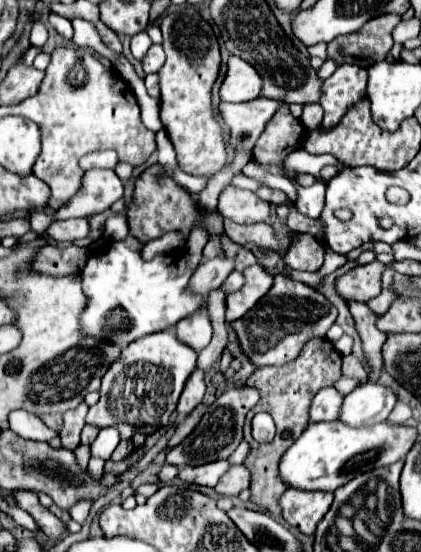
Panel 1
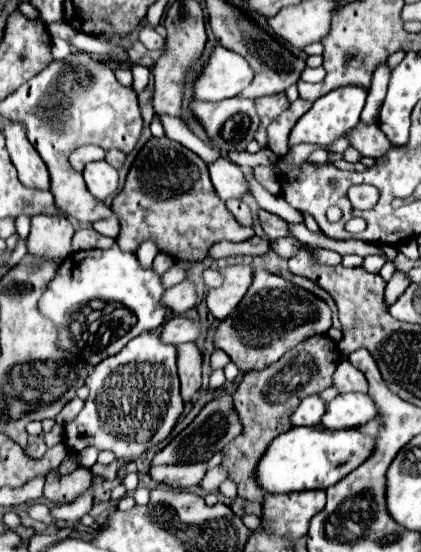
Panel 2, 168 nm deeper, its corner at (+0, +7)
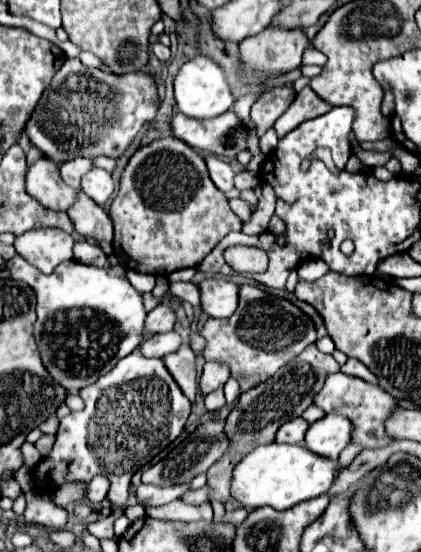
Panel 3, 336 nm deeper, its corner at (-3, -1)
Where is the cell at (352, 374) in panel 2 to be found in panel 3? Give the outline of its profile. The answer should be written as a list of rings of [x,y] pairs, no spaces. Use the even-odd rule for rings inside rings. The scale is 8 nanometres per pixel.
[[[342,372],[328,374],[322,390],[316,392],[314,396],[314,404],[322,408],[326,414],[336,412],[336,414],[346,416],[352,422],[352,440],[350,440],[352,444],[360,444],[362,448],[384,448],[394,442],[394,438],[388,436],[384,422],[388,420],[388,416],[396,412],[398,402],[388,392],[384,392],[378,384],[370,384]]]

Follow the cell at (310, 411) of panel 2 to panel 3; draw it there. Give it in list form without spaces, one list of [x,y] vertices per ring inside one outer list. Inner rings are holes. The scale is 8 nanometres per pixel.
[[[304,418],[290,420],[288,424],[280,426],[280,430],[276,432],[276,442],[278,444],[300,444],[304,440],[306,430],[308,430],[308,424],[304,422]]]

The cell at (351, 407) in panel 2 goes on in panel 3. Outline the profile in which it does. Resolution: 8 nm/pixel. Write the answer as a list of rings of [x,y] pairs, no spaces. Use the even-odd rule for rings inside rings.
[[[326,414],[322,420],[314,422],[304,436],[302,446],[316,456],[338,458],[338,454],[348,446],[352,434],[352,424],[344,416]]]

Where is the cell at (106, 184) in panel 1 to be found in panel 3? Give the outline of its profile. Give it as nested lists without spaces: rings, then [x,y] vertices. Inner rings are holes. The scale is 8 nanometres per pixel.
[[[92,168],[88,170],[84,176],[82,176],[82,184],[80,184],[80,190],[84,194],[88,194],[96,204],[104,204],[112,190],[114,190],[114,182],[112,182],[112,176],[110,172],[106,170],[98,170],[98,168]]]

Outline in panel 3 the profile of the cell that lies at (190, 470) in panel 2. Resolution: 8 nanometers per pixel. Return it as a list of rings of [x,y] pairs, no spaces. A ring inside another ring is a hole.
[[[140,484],[140,486],[136,486],[136,498],[144,508],[164,506],[172,500],[178,500],[186,490],[188,490],[188,484],[168,486],[168,488],[156,488],[152,484]]]

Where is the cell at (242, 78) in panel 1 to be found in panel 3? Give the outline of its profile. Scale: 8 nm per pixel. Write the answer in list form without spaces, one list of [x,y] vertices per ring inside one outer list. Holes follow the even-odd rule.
[[[194,56],[190,62],[186,62],[180,68],[180,72],[174,78],[174,98],[176,98],[176,110],[196,120],[220,116],[234,104],[232,92],[224,78],[224,70],[206,56]]]

